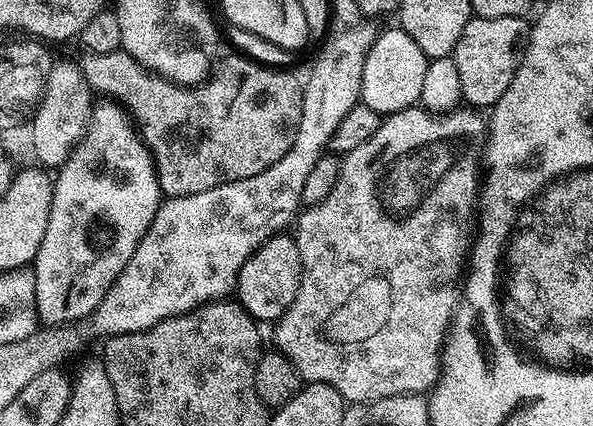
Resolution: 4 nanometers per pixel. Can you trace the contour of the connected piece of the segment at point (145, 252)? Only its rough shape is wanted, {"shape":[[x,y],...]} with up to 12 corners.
{"shape":[[372,33],[327,44],[269,170],[159,205],[93,313],[120,336],[236,287],[361,100]]}

